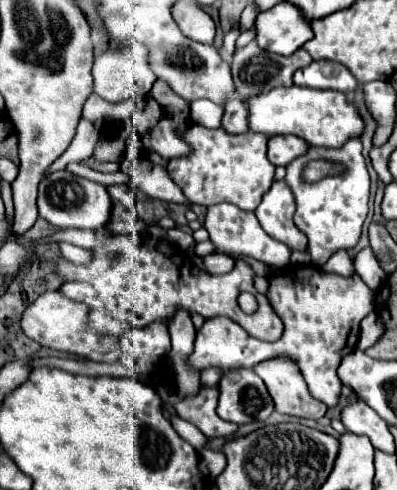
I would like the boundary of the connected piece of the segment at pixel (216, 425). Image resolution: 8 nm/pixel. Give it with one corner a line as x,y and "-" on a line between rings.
201,385
199,395
187,397
177,393
177,403
175,403
175,411
179,417
191,421
193,425
197,425
207,437
231,437
239,425
223,421
215,409
217,409
217,397
219,397
219,389
217,387
205,387

